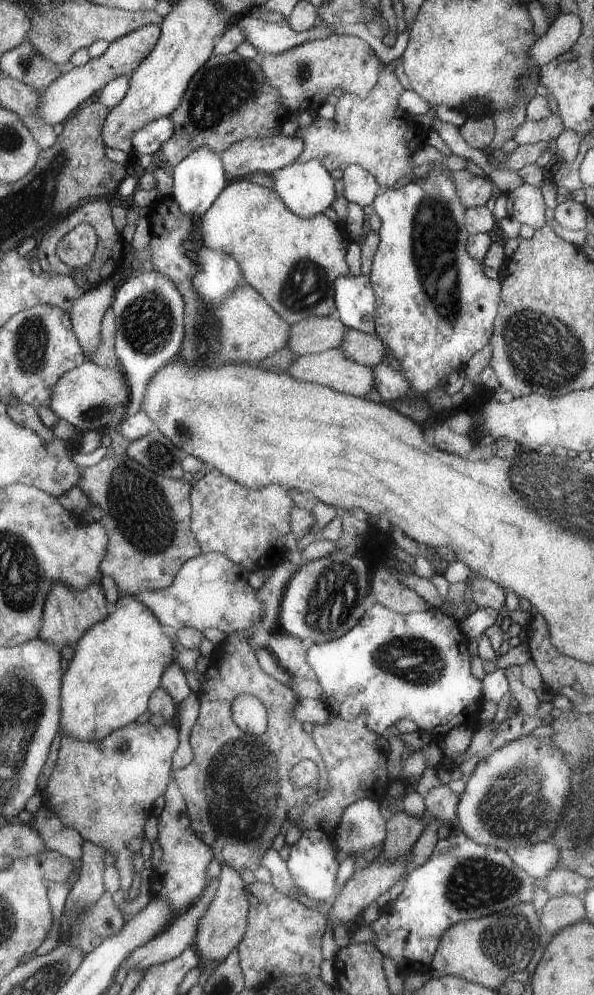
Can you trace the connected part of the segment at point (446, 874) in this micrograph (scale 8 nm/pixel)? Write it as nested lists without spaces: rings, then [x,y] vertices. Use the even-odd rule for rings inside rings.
[[[455,826],[445,840],[435,844],[431,860],[407,876],[401,894],[381,912],[379,920],[369,924],[375,932],[373,944],[399,966],[401,974],[419,972],[429,976],[433,954],[445,930],[459,922],[479,920],[485,914],[531,902],[537,888],[545,892],[543,882],[521,870],[507,852],[481,846]]]

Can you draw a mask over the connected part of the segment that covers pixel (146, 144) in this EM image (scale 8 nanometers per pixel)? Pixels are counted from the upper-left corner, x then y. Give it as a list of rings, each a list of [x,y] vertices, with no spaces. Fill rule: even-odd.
[[[159,118],[157,122],[151,122],[149,126],[137,130],[133,134],[133,154],[137,156],[147,156],[147,154],[155,154],[159,152],[161,144],[165,144],[167,140],[171,140],[173,136],[173,122],[169,118]]]

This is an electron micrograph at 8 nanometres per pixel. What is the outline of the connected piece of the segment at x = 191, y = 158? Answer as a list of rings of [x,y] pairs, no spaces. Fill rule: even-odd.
[[[197,148],[193,150],[181,164],[177,164],[171,170],[171,200],[175,200],[179,204],[179,208],[183,210],[183,214],[195,214],[197,224],[201,224],[201,216],[213,206],[213,202],[221,196],[221,192],[229,186],[229,178],[225,172],[225,164],[221,160],[221,156],[209,148]]]

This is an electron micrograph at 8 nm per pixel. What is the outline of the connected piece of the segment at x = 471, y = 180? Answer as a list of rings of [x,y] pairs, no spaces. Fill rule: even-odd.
[[[467,170],[449,172],[453,182],[457,184],[457,194],[467,208],[483,208],[487,200],[493,196],[493,182],[489,178],[479,178]]]

